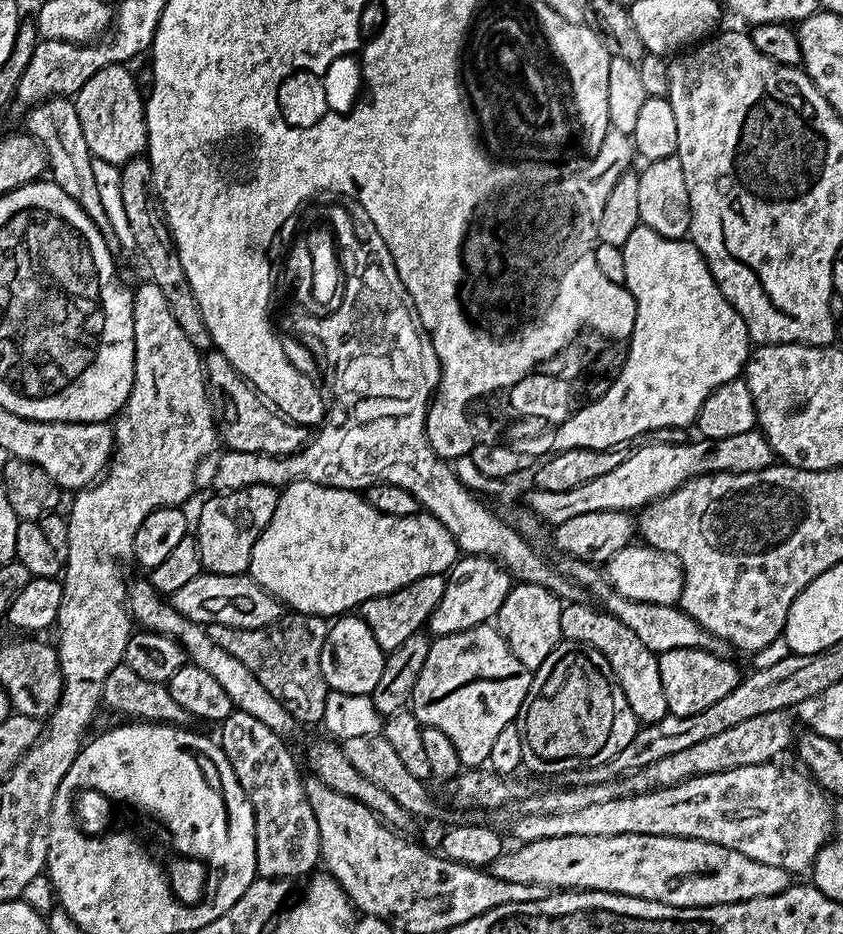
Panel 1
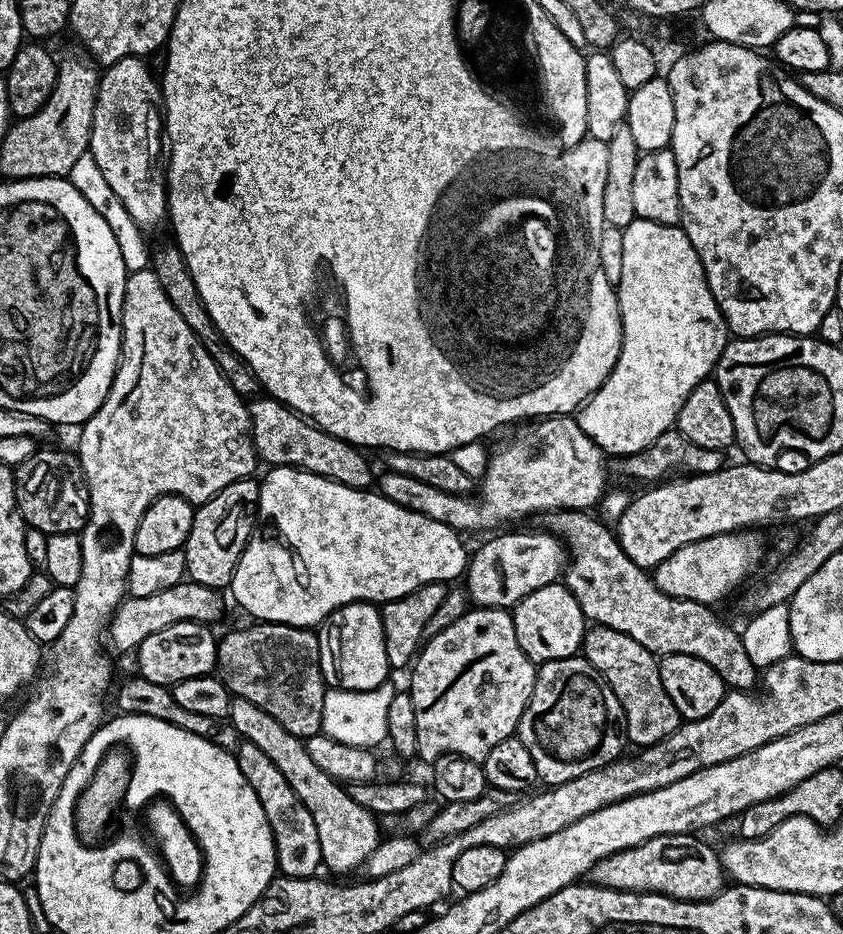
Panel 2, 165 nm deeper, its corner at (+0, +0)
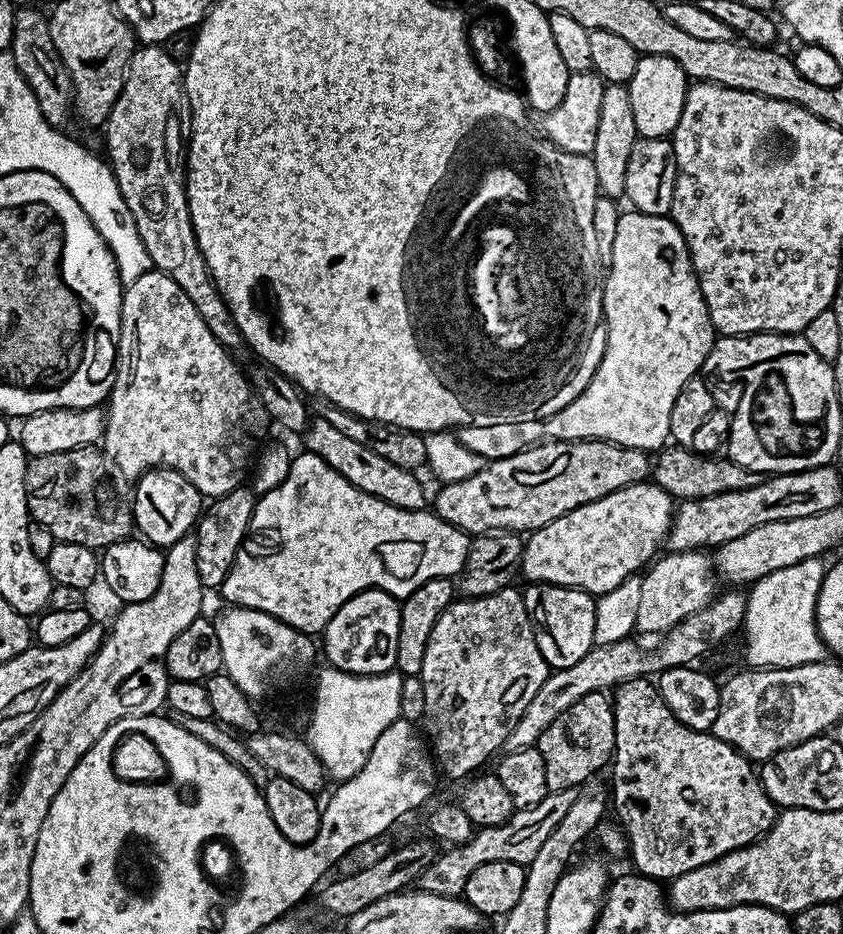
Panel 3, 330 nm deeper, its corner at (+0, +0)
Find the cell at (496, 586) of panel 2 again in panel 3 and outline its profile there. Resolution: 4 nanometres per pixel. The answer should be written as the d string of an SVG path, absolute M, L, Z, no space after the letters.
M655 482L631 484L620 488L594 502L570 510L562 518L554 518L554 522L546 526L535 529L524 540L524 557L520 559L520 572L528 582L580 588L583 592L592 593L593 597L601 596L603 592L614 590L624 580L635 577L640 567L639 572L657 559L661 551L660 544L662 548L667 541L668 531L672 528L673 515L672 496Z

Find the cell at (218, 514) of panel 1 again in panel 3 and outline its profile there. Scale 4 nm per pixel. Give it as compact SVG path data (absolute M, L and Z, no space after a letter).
M241 486L230 490L230 494L215 497L212 504L203 509L202 515L194 529L196 537L196 561L198 562L198 578L205 589L216 590L230 574L234 558L238 554L240 544L248 535L248 523L256 508L257 497L251 487Z

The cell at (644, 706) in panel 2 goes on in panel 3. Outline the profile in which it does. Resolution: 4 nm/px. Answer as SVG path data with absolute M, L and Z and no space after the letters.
M648 678L627 680L624 684L619 685L614 692L612 713L614 714L614 730L616 731L616 748L612 752L610 761L610 773L612 772L612 800L610 796L610 804L611 807L612 804L616 807L616 816L620 819L618 822L626 837L627 851L629 853L632 851L632 864L636 867L633 869L639 875L648 876L652 880L671 882L690 870L698 870L698 866L706 866L734 850L742 850L756 843L776 823L778 808L766 794L764 783L760 780L753 761L742 755L736 748L730 747L729 744L712 735L711 731L690 730L690 726L678 722L678 718L674 718L674 714L661 698L657 685L653 681L651 684L650 681L651 679Z

